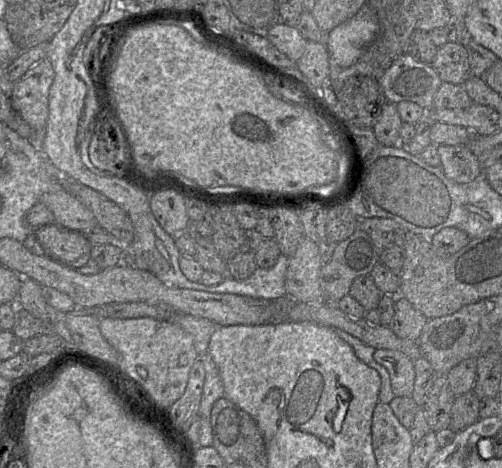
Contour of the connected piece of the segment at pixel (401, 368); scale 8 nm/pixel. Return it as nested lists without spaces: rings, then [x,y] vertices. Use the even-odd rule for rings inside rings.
[[[376,349],[373,357],[388,371],[394,396],[411,396],[415,381],[414,361],[402,352],[388,349]]]

